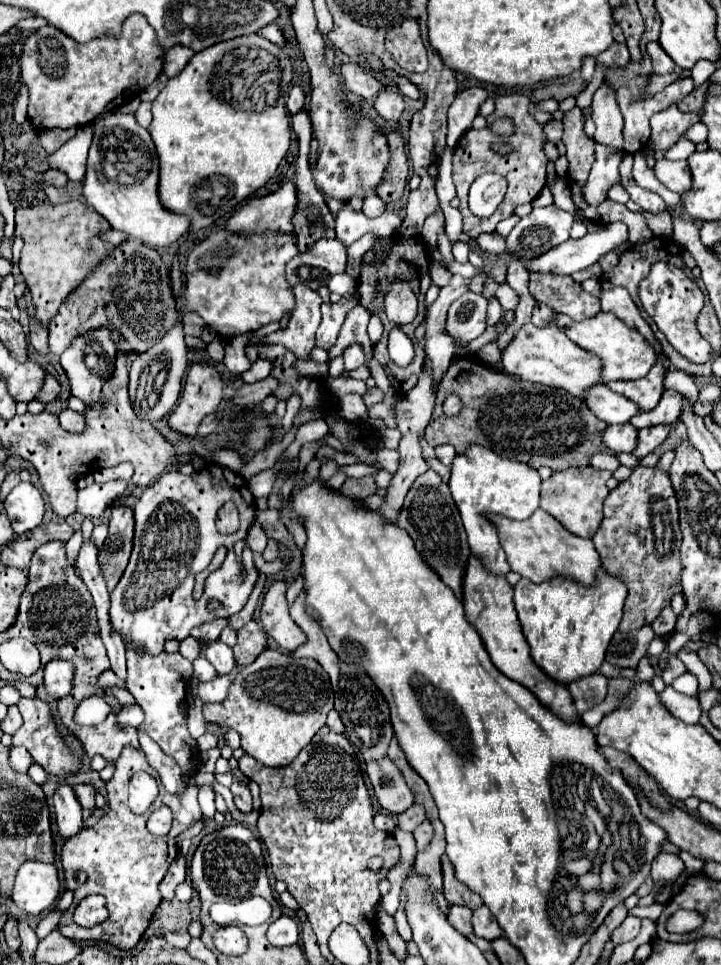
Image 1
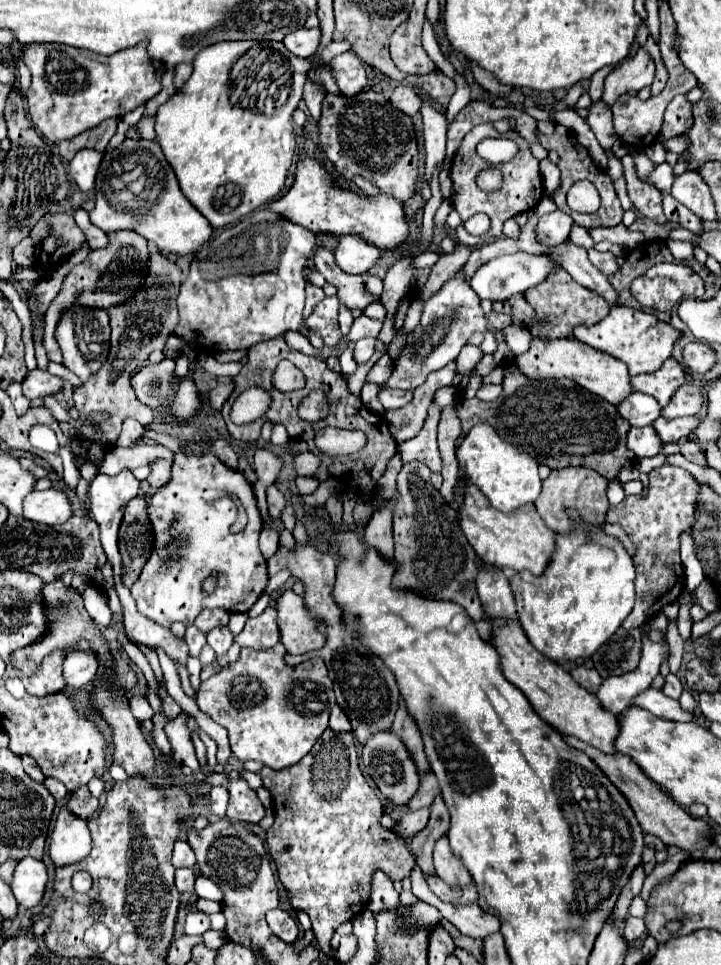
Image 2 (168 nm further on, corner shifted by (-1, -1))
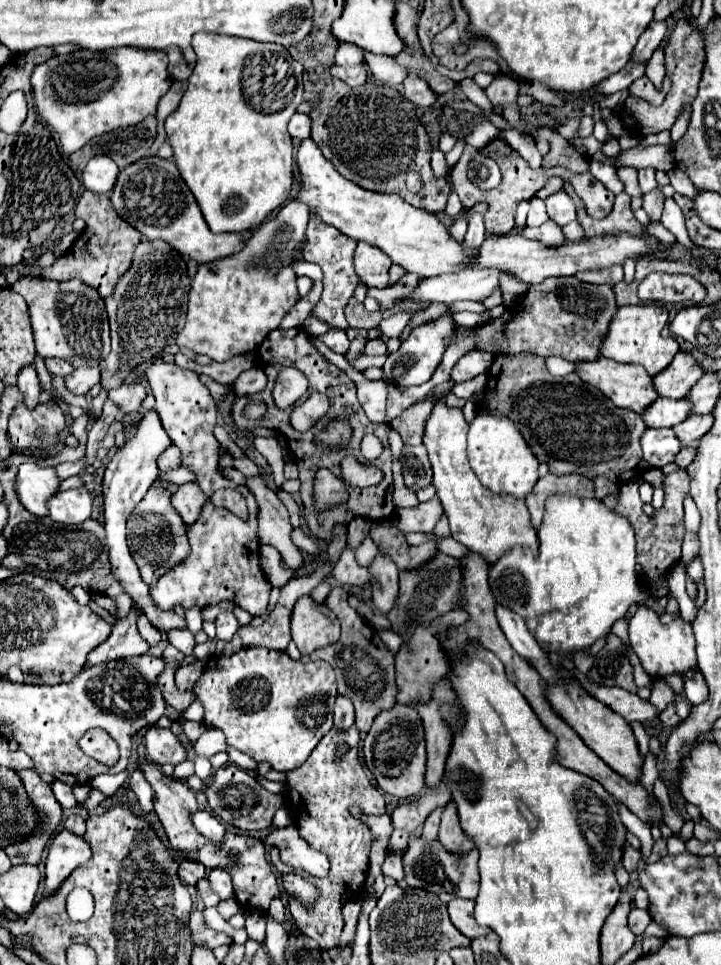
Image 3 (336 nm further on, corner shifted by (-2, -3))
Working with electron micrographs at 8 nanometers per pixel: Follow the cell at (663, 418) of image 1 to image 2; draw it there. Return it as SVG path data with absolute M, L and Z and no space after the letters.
M684 384L676 390L670 404L664 408L662 416L668 418L668 420L678 418L678 416L694 416L694 414L700 412L702 404L704 404L704 396L702 396L700 386Z

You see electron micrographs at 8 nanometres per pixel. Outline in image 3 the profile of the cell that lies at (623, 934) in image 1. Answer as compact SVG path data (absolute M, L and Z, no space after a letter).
M639 908L631 910L631 914L629 914L629 928L631 928L631 932L635 936L643 934L643 930L649 926L649 922L651 920L649 920L649 914L645 910L639 910Z

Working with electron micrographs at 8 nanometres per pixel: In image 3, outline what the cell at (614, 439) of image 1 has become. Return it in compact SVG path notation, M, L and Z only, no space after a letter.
M647 428L641 436L641 450L651 468L663 468L673 462L681 444L671 428Z

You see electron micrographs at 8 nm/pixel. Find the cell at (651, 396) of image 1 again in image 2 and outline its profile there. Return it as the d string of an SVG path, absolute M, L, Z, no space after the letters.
M668 358L662 364L662 368L652 372L652 374L632 378L634 390L654 396L660 402L660 406L666 406L670 402L670 398L674 396L674 392L684 382L686 382L686 372L674 358Z

